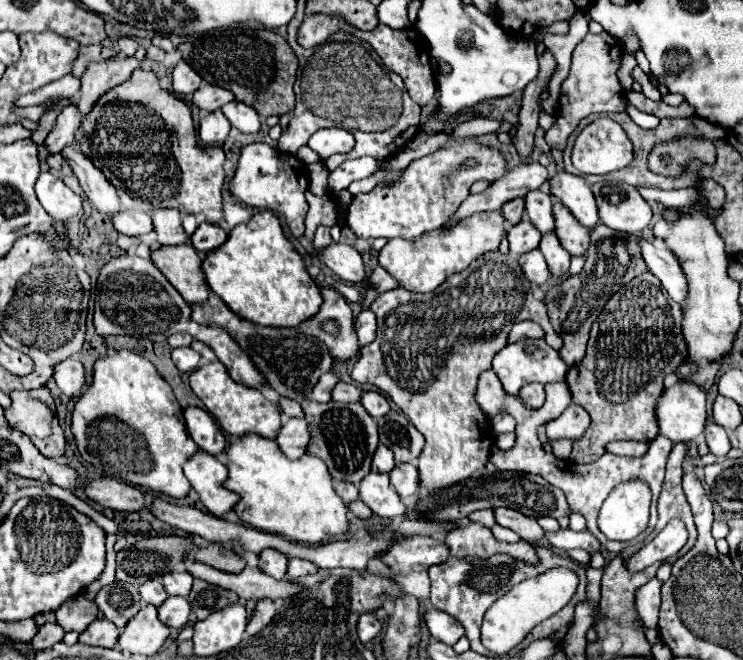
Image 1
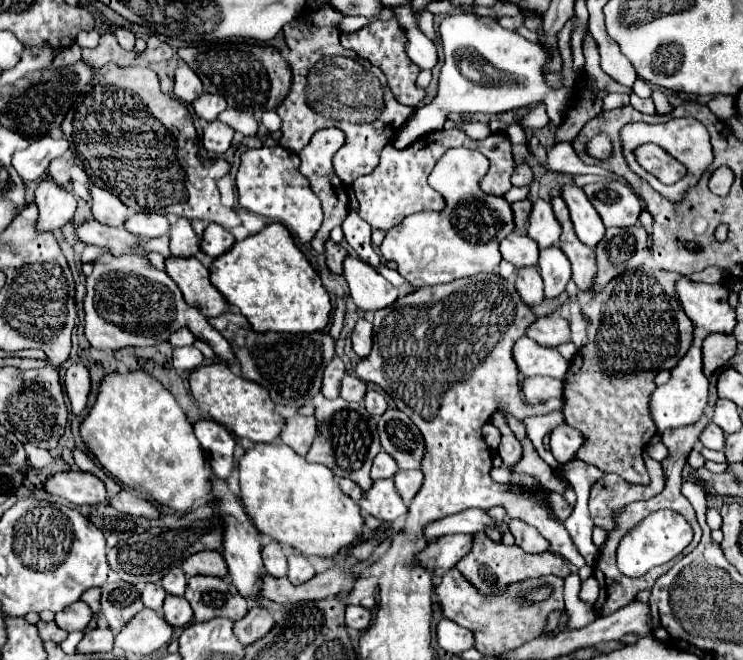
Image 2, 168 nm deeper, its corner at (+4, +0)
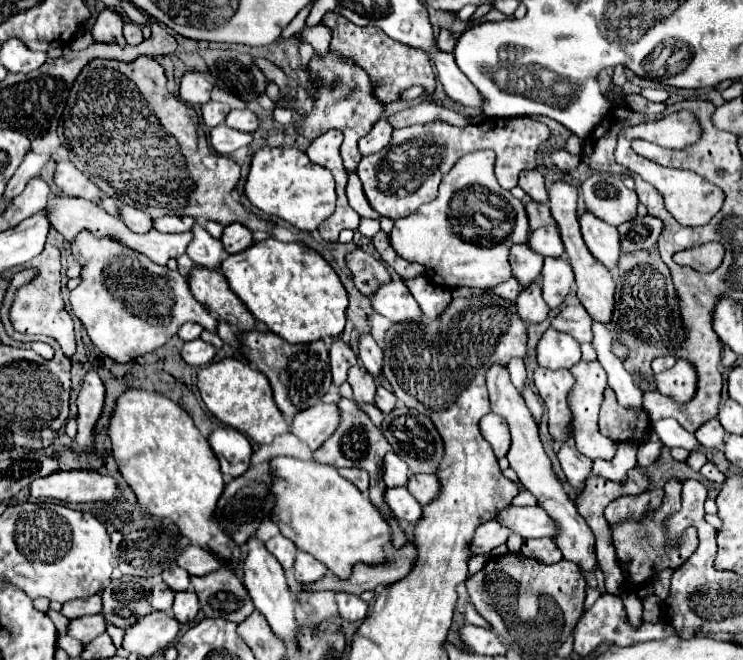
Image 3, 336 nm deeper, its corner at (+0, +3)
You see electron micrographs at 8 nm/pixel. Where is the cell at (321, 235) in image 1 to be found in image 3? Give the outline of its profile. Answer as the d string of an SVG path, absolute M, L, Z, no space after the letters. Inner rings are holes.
M353 250L345 256L345 262L351 270L351 278L357 286L357 290L365 296L369 296L369 292L375 292L381 284L389 282L391 276L387 272L387 268L375 260L371 254L363 252L363 250Z

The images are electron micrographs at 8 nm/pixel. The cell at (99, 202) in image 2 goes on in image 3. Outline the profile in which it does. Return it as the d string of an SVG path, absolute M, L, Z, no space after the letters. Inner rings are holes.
M119 204L119 214L117 218L121 218L125 222L125 226L133 232L147 232L151 230L151 216L147 216L145 212L133 208L133 206L125 206L125 204Z

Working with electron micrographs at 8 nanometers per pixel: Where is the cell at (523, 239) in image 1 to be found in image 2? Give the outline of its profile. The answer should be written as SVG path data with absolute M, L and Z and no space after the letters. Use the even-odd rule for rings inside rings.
M517 233L507 235L501 241L499 251L501 251L501 257L513 263L515 267L537 265L537 259L539 259L539 247L527 235L517 235Z

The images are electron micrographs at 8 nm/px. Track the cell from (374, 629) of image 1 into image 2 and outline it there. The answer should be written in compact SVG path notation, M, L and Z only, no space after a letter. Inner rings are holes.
M347 605L345 607L345 623L347 623L347 627L363 631L365 627L369 627L369 621L371 621L371 611L369 609L365 609L361 605Z

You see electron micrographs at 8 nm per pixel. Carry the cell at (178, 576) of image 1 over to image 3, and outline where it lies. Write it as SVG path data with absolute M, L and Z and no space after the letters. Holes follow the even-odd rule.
M177 564L169 566L161 576L163 576L163 580L167 582L167 586L173 588L175 592L189 588L189 574L187 574L183 568L179 568Z

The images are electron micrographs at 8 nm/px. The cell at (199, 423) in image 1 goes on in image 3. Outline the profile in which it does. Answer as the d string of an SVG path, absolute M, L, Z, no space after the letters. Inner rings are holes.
M229 426L215 428L209 434L209 444L217 460L221 462L223 474L229 474L235 478L235 476L241 476L249 468L249 458L253 450L247 436L243 436L241 432Z

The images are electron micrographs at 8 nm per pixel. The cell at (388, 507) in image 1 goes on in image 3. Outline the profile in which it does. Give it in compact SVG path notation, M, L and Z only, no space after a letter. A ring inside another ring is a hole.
M405 486L387 488L385 504L397 520L407 520L407 522L415 524L421 518L421 504L409 494L409 490Z

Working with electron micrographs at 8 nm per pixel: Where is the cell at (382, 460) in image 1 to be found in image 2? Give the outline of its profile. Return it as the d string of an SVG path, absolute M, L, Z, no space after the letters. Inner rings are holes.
M381 451L375 459L373 459L373 467L371 467L371 479L379 481L379 479L391 479L397 473L397 463L393 461L391 455L387 455L385 451Z

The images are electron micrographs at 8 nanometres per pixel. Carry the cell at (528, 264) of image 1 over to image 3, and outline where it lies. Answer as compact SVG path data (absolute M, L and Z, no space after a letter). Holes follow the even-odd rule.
M529 284L529 288L523 288L517 298L517 312L525 322L541 322L547 318L549 306L541 298L541 284Z

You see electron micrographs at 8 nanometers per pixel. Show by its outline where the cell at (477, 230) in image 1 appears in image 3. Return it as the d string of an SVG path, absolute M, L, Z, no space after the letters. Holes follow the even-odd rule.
M475 150L457 160L457 164L443 176L439 196L423 204L413 214L395 222L389 242L393 250L409 262L417 262L425 266L425 276L437 284L447 288L491 288L505 282L511 276L509 266L509 248L513 244L527 242L527 214L523 204L511 196L511 192L503 190L495 176L495 152L493 150ZM483 190L485 200L481 202L475 194ZM471 202L477 210L471 208ZM513 216L513 222L489 222ZM475 240L475 242L473 242Z

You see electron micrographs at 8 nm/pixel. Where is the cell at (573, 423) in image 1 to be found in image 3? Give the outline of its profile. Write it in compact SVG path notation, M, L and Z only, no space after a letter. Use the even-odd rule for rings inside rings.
M565 440L561 450L559 450L559 462L561 462L561 468L567 476L567 482L575 488L575 490L581 490L583 488L583 482L585 478L589 476L589 468L591 468L591 460L587 456L583 456L575 444L571 440Z

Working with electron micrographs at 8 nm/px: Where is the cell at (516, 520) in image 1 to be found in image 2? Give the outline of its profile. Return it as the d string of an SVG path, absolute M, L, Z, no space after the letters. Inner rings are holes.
M509 519L509 529L515 537L515 543L525 551L525 553L545 553L551 549L549 541L541 537L541 533L533 527L527 527L525 523L519 523L519 519Z

